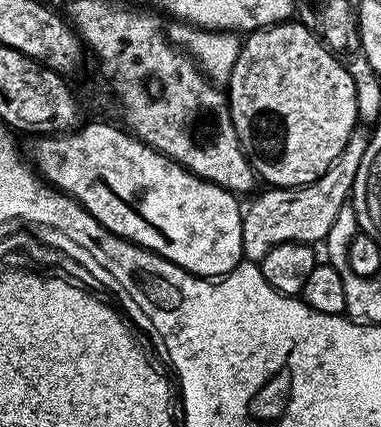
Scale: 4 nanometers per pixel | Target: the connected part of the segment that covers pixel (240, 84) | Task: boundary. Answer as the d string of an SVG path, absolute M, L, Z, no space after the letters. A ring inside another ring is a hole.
M285 21L283 23L275 23L273 27L262 27L258 31L251 32L240 44L240 52L238 53L238 61L234 65L234 73L230 77L230 81L226 84L228 108L232 114L236 136L242 145L244 155L248 159L253 172L259 178L261 175L268 182L265 184L271 185L272 187L301 187L307 183L313 183L318 177L322 177L322 173L326 173L326 169L330 169L334 157L338 157L338 153L342 153L346 141L358 127L355 87L350 73L346 71L340 59L329 51L324 43L317 38L317 35L312 31L310 26L305 25L303 22L302 24L296 22Z

